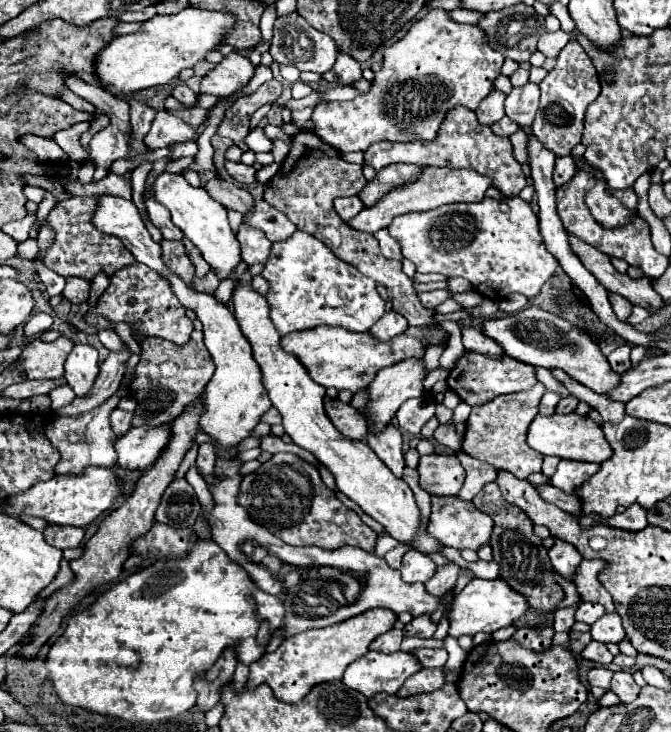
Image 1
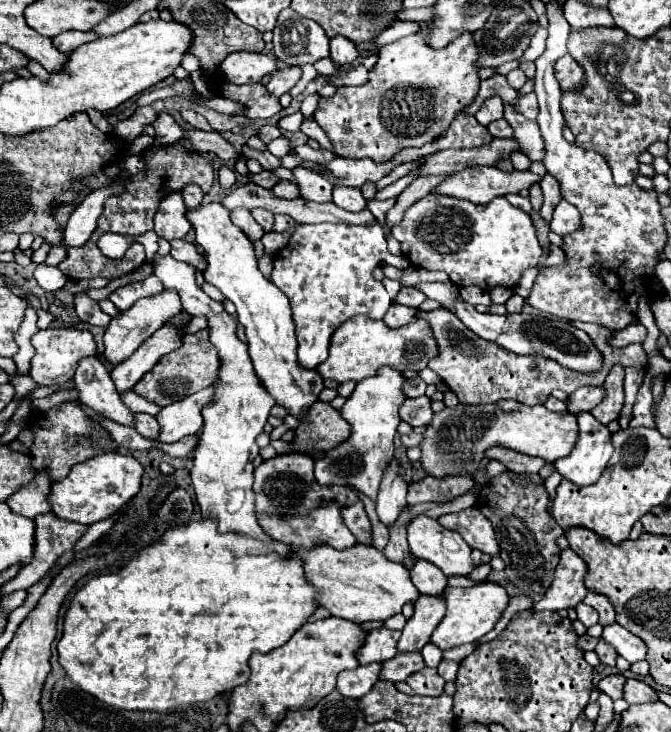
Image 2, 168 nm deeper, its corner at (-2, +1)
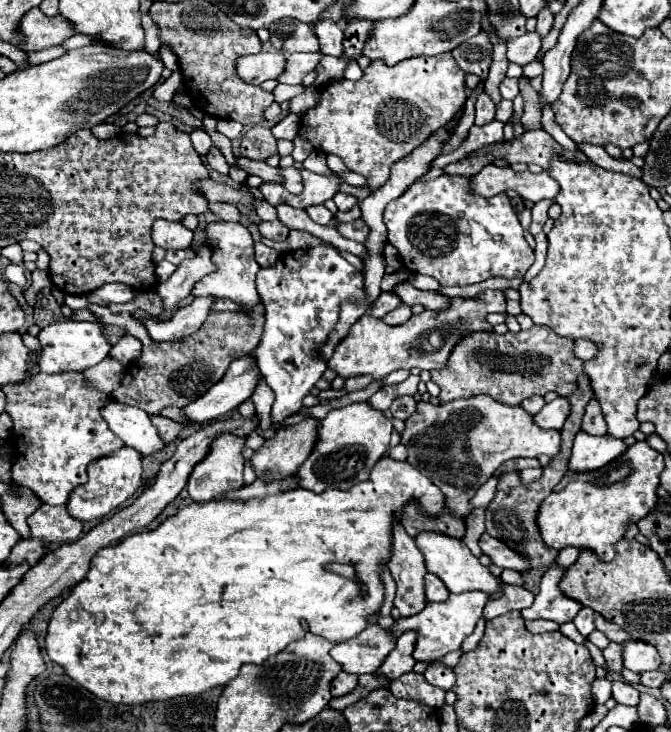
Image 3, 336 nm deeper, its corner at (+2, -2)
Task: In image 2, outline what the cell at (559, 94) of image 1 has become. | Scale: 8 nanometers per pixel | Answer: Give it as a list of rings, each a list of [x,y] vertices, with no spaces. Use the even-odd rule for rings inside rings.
[[[570,55],[560,57],[554,71],[562,91],[580,91],[580,87],[584,87],[584,69],[580,69],[580,63],[576,63],[576,59]]]

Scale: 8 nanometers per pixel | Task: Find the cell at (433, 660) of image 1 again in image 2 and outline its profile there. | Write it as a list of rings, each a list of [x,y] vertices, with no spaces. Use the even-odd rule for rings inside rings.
[[[414,651],[414,653],[398,653],[396,657],[384,661],[382,665],[384,665],[384,669],[382,669],[380,679],[392,681],[392,683],[404,681],[408,675],[412,675],[412,673],[416,673],[416,671],[420,671],[420,669],[426,667],[420,651]]]

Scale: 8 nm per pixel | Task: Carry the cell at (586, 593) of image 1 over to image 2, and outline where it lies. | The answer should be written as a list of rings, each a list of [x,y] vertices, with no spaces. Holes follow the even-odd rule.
[[[588,591],[588,595],[584,597],[584,603],[594,607],[600,613],[600,625],[610,625],[614,621],[614,607],[612,607],[612,603],[608,601],[606,595]]]

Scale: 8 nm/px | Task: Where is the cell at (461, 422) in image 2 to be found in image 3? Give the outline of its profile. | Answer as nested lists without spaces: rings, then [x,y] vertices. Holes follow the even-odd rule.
[[[490,396],[454,400],[442,406],[418,402],[416,414],[406,420],[406,428],[400,432],[400,442],[408,450],[406,460],[432,478],[446,494],[446,506],[452,510],[452,516],[460,520],[470,516],[470,500],[498,466],[514,458],[538,458],[540,454],[552,458],[560,452],[558,430],[540,430],[520,406],[504,406]]]

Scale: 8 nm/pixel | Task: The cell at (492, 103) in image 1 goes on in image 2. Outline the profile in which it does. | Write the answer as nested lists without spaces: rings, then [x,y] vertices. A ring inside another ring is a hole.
[[[490,97],[484,101],[484,105],[480,107],[480,111],[476,113],[476,119],[480,125],[488,125],[496,119],[504,117],[504,101],[500,97]]]

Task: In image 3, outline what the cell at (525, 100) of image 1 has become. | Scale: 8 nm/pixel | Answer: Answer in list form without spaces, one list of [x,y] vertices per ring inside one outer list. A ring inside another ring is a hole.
[[[520,76],[518,88],[520,88],[520,96],[524,98],[522,126],[526,130],[542,128],[542,124],[540,124],[540,108],[538,108],[538,92],[532,88],[532,84],[530,84],[530,80],[526,76]]]

